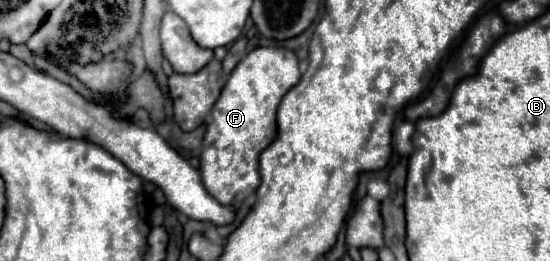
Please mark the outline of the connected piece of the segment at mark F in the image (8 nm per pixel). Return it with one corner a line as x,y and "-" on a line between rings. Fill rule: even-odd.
257,47
231,71
217,103
213,105
213,123
203,137
199,166
205,189
221,205
237,207
243,203
241,199
259,187
259,153
273,141
277,107
299,79
299,59
285,47

